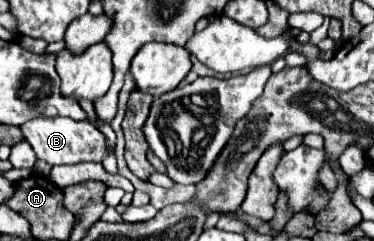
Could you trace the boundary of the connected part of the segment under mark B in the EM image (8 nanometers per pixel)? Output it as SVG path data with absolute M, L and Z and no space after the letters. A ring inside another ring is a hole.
M54 117L54 119L30 119L20 127L24 139L32 145L36 157L40 161L46 161L50 165L74 165L84 161L100 163L106 155L112 151L108 149L108 139L102 131L98 131L88 119L66 119L66 117Z

